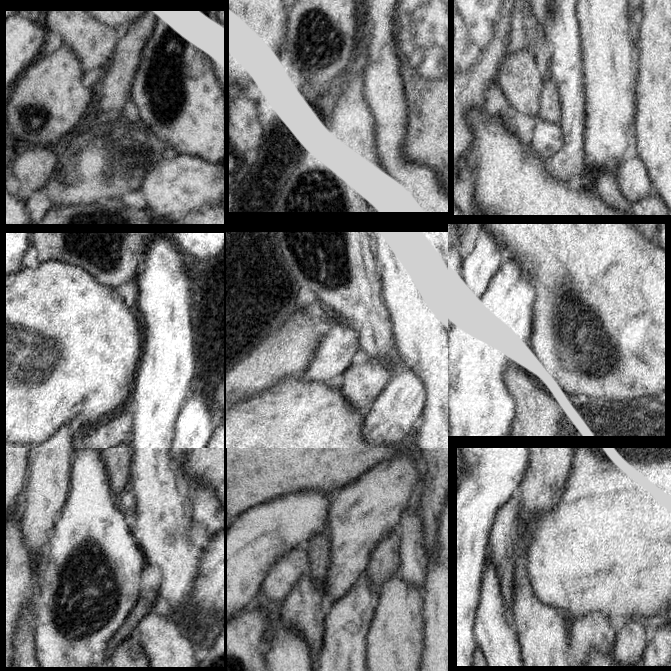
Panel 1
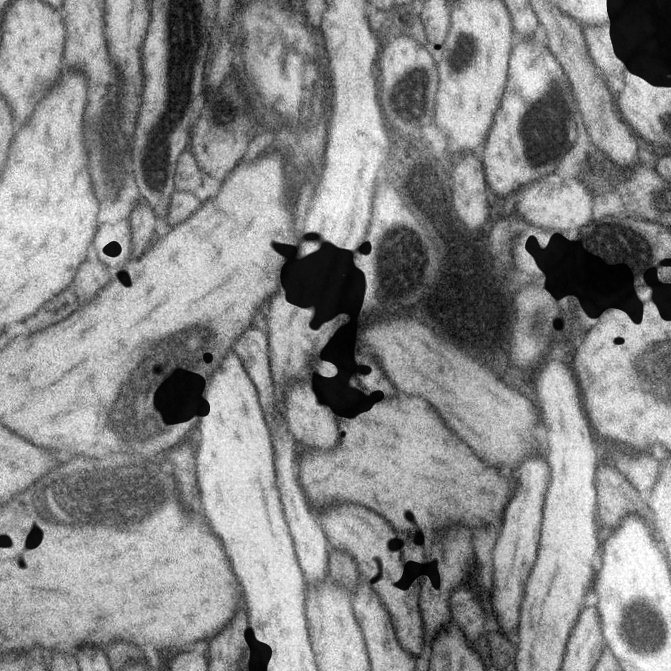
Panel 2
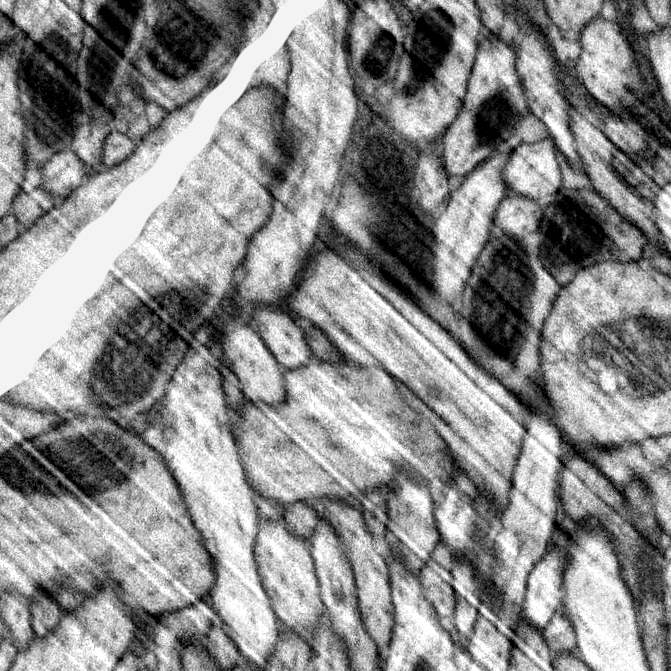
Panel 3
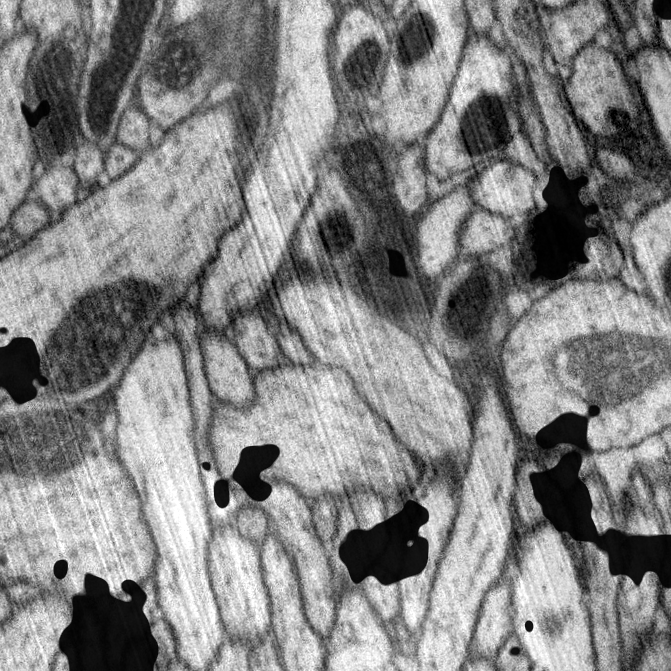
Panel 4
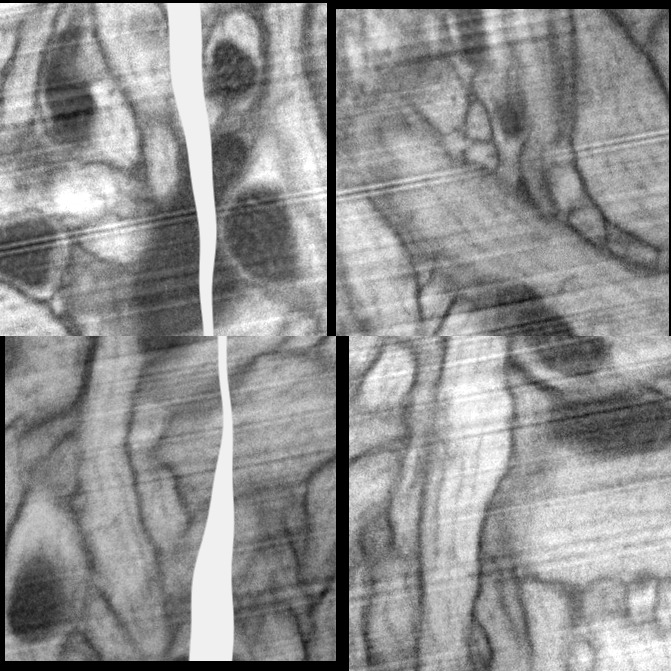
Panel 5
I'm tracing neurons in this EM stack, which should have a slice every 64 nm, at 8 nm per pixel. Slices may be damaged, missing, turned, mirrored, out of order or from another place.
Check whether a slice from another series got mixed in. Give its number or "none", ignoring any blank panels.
none

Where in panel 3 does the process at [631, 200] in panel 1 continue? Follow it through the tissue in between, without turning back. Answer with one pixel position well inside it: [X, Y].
[63, 173]

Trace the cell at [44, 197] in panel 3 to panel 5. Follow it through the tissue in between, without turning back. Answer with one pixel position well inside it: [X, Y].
[587, 220]

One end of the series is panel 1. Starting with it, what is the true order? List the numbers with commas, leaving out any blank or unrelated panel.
1, 5, 2, 4, 3

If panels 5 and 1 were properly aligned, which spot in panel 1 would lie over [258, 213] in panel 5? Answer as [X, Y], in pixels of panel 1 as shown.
[315, 198]

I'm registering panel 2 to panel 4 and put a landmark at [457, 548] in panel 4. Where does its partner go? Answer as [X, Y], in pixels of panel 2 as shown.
[547, 563]

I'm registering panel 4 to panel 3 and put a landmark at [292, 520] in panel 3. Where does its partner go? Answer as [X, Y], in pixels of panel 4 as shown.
[242, 510]

